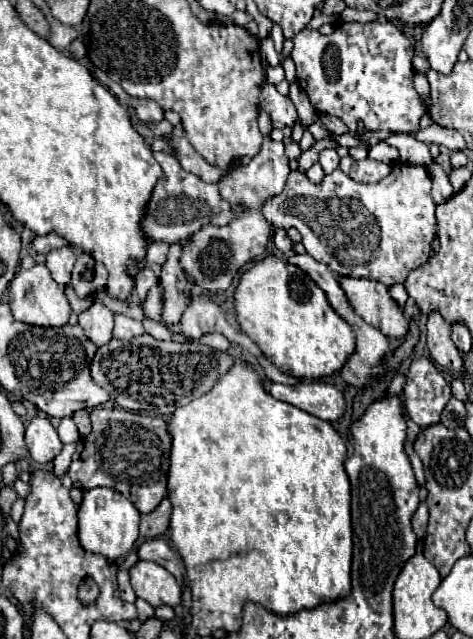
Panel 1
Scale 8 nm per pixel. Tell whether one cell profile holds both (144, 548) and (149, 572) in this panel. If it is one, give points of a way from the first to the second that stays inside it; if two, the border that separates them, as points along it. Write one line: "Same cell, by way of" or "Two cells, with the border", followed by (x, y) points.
Two cells, with the border (140, 560), (153, 561), (153, 563), (157, 563), (157, 565), (167, 569), (175, 577), (184, 594)

